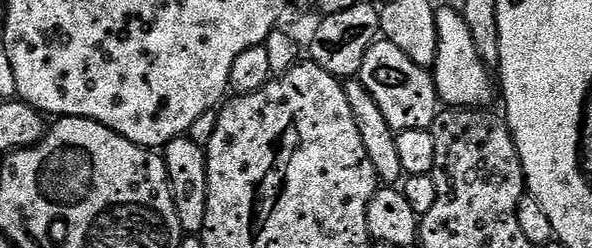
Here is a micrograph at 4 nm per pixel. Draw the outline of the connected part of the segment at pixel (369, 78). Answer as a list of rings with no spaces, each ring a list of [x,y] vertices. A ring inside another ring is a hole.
[[[380,38],[367,50],[357,78],[369,89],[373,101],[377,101],[377,109],[385,113],[385,121],[389,121],[396,133],[405,129],[429,129],[441,110],[432,72],[409,61],[397,45],[385,38]]]

